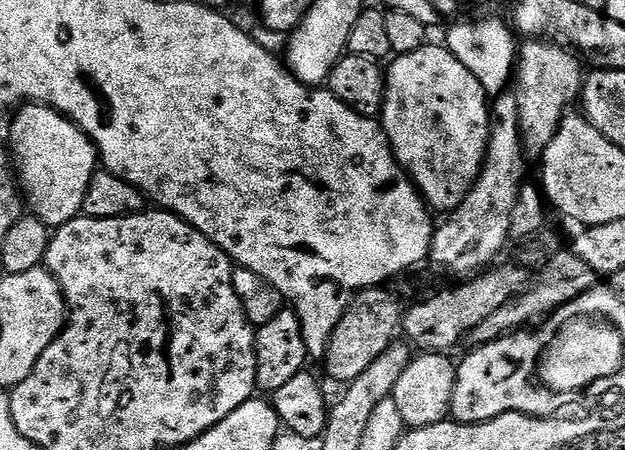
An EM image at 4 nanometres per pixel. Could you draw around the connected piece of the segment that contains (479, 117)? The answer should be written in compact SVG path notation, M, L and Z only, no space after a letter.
M426 46L415 50L411 54L397 56L387 68L387 75L385 77L385 104L382 106L379 113L379 120L385 129L385 137L389 139L389 145L393 147L393 157L401 163L409 179L416 184L417 190L421 193L425 203L429 205L434 213L442 212L442 214L448 214L454 212L463 202L463 198L467 198L467 194L477 185L481 167L485 164L485 156L489 153L491 100L483 90L479 78L475 78L475 74L471 74L471 70L467 70L467 66L463 66L463 62L459 62L459 58L455 58L451 55L448 47L445 46L441 46L441 48Z

